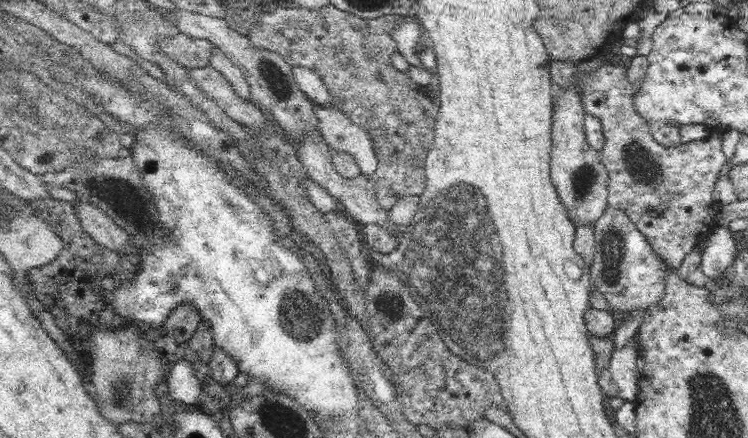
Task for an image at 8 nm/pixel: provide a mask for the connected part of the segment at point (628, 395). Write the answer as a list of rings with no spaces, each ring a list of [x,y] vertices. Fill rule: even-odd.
[[[636,332],[624,348],[616,348],[613,351],[608,364],[608,373],[617,386],[616,395],[626,401],[635,400],[639,393],[639,383],[643,381],[636,367],[636,359],[640,357],[637,353],[639,345]]]

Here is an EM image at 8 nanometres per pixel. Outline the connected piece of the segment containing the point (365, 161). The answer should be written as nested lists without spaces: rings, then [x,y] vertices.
[[[335,106],[315,108],[318,128],[332,153],[350,154],[363,176],[372,175],[377,169],[378,159],[371,136],[358,124],[354,124],[346,113]]]

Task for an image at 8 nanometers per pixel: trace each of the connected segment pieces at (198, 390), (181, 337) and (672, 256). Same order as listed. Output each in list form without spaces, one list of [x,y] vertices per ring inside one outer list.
[[[180,360],[174,364],[167,378],[168,396],[178,403],[199,405],[202,399],[201,377],[191,362]]]
[[[185,303],[179,308],[170,310],[163,326],[166,334],[174,336],[174,340],[189,342],[202,320],[198,307],[192,307],[190,303]]]
[[[551,60],[550,78],[562,88],[572,86],[574,79],[580,79],[586,113],[598,117],[603,124],[605,145],[599,155],[608,173],[607,204],[624,210],[625,216],[642,232],[654,252],[677,269],[684,257],[698,248],[718,226],[718,205],[712,196],[720,170],[728,164],[721,147],[721,134],[710,133],[702,140],[681,142],[675,147],[664,146],[656,142],[648,122],[636,112],[633,105],[636,92],[627,79],[627,70],[619,65],[619,61],[604,62],[592,72],[577,72],[576,67],[576,63],[569,60]]]

